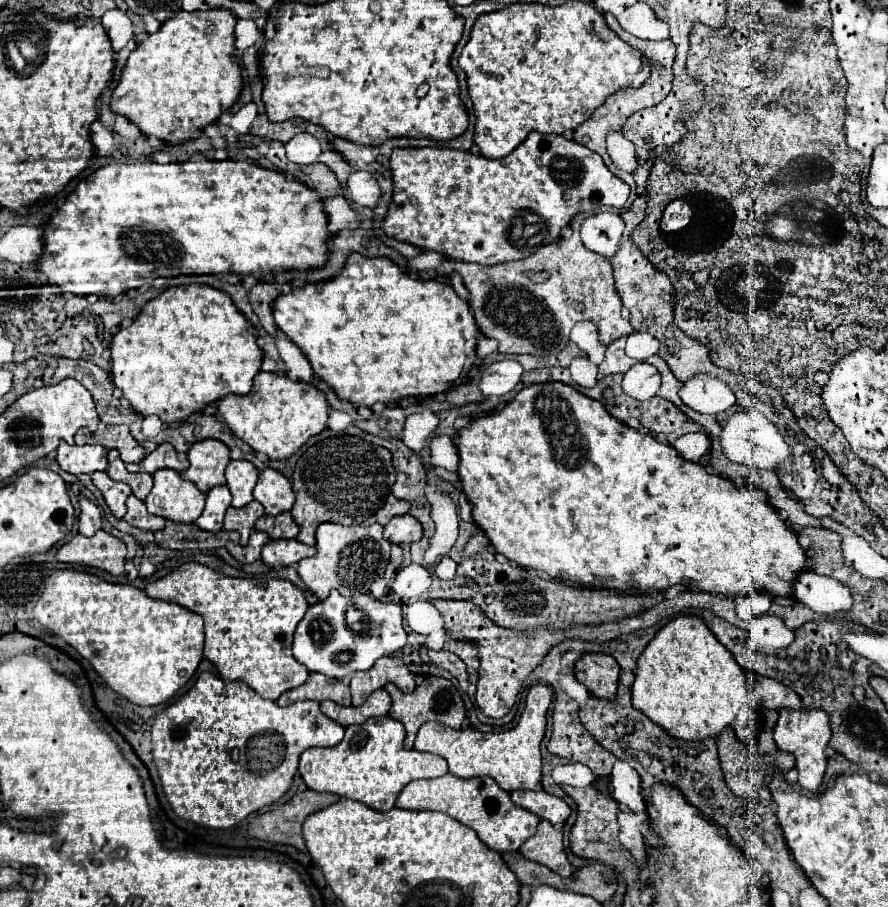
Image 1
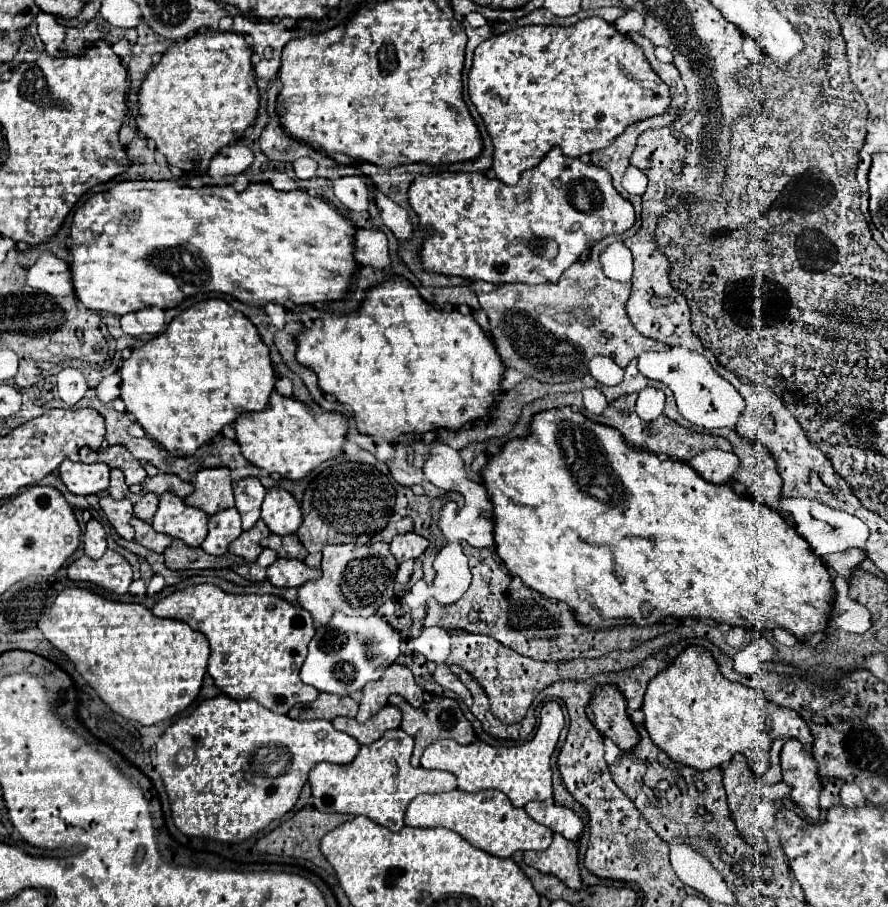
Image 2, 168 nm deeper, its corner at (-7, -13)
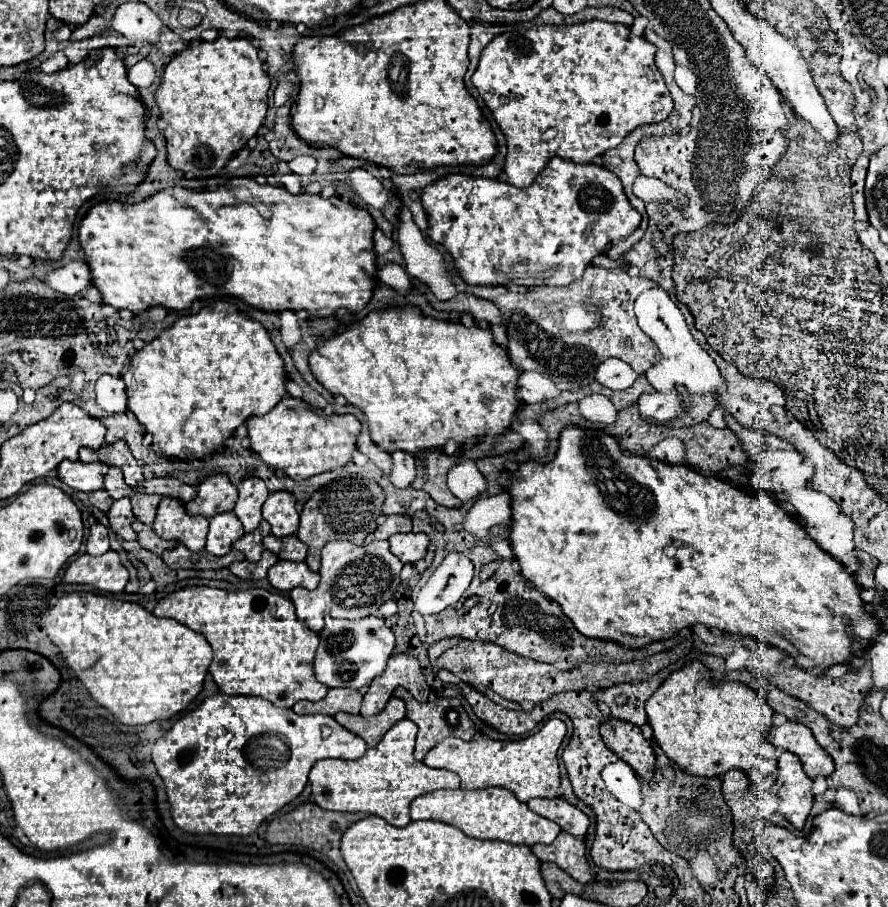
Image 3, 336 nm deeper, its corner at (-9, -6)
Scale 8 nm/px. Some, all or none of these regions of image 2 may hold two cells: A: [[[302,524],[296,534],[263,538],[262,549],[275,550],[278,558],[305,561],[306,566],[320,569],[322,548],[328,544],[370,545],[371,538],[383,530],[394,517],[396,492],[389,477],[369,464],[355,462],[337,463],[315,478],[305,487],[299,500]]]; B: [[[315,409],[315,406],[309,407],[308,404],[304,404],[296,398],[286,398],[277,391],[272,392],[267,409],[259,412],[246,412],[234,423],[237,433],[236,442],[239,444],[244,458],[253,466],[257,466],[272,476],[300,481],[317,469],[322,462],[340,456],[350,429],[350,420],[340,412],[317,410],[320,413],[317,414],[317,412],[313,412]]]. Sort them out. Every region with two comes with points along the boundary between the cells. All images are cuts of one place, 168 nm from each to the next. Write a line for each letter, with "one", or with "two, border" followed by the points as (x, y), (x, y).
A: two, border (296, 534), (300, 543), (306, 549), (307, 555), (304, 558), (305, 560)
B: one

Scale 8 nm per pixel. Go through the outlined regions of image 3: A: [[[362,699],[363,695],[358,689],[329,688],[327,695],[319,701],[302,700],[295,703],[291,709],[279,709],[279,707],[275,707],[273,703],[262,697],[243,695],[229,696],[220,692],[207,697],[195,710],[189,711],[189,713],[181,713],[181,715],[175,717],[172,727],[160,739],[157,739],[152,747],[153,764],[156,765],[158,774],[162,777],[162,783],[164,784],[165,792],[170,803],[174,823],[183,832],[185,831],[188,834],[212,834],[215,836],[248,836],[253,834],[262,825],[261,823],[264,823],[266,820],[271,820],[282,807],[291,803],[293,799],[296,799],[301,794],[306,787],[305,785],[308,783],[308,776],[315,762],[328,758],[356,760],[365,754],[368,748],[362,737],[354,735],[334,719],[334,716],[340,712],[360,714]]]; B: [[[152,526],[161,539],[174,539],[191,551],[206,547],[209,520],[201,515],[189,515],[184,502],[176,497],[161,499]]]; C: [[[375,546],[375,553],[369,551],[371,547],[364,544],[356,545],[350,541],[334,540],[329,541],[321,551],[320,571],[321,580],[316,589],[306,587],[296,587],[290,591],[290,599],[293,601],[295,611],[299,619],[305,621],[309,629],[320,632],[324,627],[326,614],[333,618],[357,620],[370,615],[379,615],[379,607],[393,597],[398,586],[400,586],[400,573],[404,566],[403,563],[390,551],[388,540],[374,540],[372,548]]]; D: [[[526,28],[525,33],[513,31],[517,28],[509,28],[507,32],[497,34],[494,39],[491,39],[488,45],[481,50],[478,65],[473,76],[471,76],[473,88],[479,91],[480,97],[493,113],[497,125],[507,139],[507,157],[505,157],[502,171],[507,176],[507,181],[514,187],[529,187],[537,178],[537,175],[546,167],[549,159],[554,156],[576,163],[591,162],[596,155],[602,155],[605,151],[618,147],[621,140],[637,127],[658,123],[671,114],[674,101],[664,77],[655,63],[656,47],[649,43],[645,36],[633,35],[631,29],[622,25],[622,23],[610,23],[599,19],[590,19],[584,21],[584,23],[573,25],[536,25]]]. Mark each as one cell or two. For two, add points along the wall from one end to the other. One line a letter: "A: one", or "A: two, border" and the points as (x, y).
A: two, border (292, 710), (298, 714), (321, 713), (333, 716)
B: one
C: one
D: one

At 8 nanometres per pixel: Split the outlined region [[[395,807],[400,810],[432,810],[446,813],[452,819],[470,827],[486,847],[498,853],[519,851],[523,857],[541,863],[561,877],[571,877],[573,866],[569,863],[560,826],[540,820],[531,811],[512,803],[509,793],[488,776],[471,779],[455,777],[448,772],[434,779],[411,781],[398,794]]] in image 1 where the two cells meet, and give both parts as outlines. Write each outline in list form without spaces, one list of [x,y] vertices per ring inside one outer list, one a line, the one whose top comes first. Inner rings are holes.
[[[448,772],[434,779],[411,781],[398,794],[395,807],[400,810],[432,810],[446,813],[452,819],[470,827],[486,847],[498,853],[516,852],[528,838],[535,835],[540,819],[531,811],[512,803],[509,793],[488,776],[471,779],[455,777]]]
[[[541,820],[535,835],[522,843],[519,852],[530,861],[546,865],[561,877],[571,877],[574,868],[568,861],[562,834],[560,826]]]

